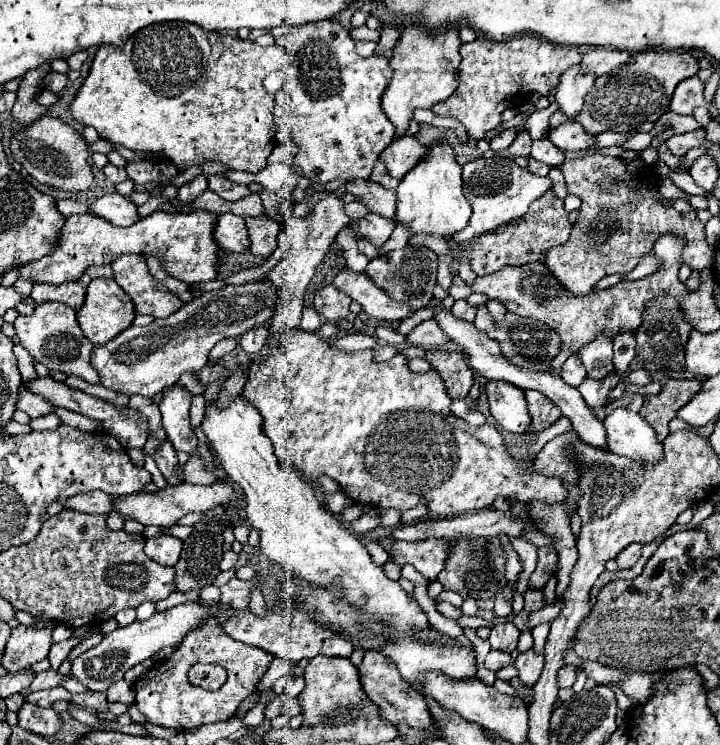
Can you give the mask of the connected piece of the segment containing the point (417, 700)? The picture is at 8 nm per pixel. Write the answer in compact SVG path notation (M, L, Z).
M365 652L363 662L357 666L357 670L359 670L359 678L361 678L365 694L369 696L369 700L373 704L379 706L379 714L381 714L383 722L389 722L389 724L405 722L411 728L429 728L431 726L431 714L427 710L425 698L417 690L413 690L401 678L401 674L397 674L397 668L393 666L393 662L389 662L389 658L383 658L381 652Z

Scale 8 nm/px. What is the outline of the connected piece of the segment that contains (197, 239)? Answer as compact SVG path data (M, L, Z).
M157 210L129 228L117 228L103 218L91 214L71 214L61 226L61 238L57 238L57 250L39 258L37 262L27 262L25 266L15 266L15 272L23 280L63 284L69 280L79 280L91 264L109 264L119 254L153 254L165 260L165 272L183 280L185 284L215 280L217 276L217 250L213 240L215 214L197 212L163 212Z

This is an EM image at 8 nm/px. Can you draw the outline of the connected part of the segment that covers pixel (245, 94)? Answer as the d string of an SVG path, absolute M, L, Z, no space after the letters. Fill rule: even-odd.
M159 22L159 24L151 24L151 26L145 26L145 28L137 30L127 40L127 44L121 46L121 48L101 46L97 50L93 62L91 62L89 76L85 78L85 82L81 84L79 92L75 94L75 98L73 98L71 106L69 106L69 112L83 126L93 126L103 140L109 140L113 144L125 146L125 148L135 150L135 152L143 152L145 156L163 152L169 160L173 160L179 166L179 170L181 170L183 164L185 166L191 166L191 164L199 164L199 162L205 162L205 160L215 160L215 162L223 162L223 164L231 166L233 170L259 172L259 170L263 170L267 166L267 156L269 156L269 152L273 148L273 138L275 138L275 124L273 124L275 98L263 88L263 78L269 72L279 70L279 68L283 68L287 64L289 64L289 56L277 44L271 44L271 46L265 46L263 48L263 46L259 46L255 42L249 42L249 40L231 38L231 36L223 36L217 32L205 32L197 24L187 24L187 22Z

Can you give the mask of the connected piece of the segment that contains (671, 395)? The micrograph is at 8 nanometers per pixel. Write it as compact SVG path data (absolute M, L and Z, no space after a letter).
M659 372L651 374L653 380L663 384L657 396L645 396L641 416L655 428L659 442L669 434L669 420L675 418L675 412L685 406L691 398L701 389L702 383L696 379L671 380Z

